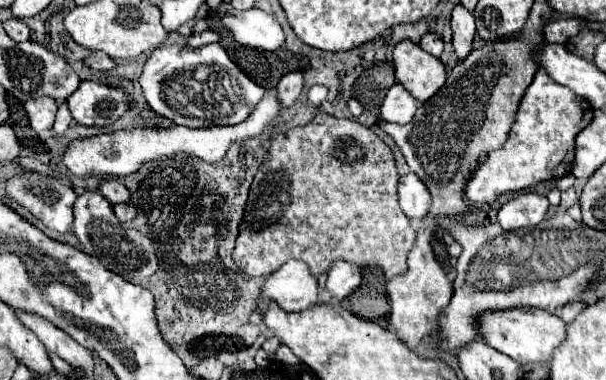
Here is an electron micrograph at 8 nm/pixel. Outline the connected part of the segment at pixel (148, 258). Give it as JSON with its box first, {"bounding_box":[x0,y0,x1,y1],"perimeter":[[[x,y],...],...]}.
{"bounding_box":[73,192,159,280],"perimeter":[[[85,192],[77,198],[73,234],[79,238],[81,250],[85,254],[95,256],[107,270],[123,276],[125,280],[145,280],[159,268],[155,242],[151,238],[145,238],[145,234],[131,228],[129,224],[121,224],[111,204],[99,192]]]}

